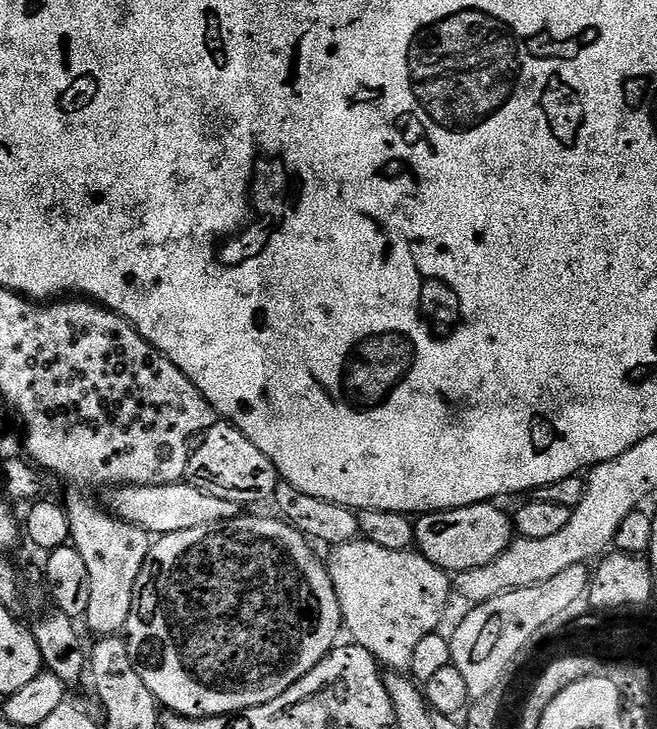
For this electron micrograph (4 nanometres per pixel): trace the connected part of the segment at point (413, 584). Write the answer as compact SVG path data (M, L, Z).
M357 538L348 544L337 544L326 556L326 567L340 603L340 618L343 627L350 635L351 643L365 648L375 656L377 664L385 669L401 674L408 672L414 649L422 638L437 631L444 620L444 611L448 608L448 599L452 596L452 584L449 573L442 571L434 562L430 562L419 551L386 550L374 546L374 542Z

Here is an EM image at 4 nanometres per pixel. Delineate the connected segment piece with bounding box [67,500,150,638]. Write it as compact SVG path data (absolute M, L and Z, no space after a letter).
M80 500L73 508L69 507L67 513L71 547L82 554L86 571L90 574L90 606L86 613L88 628L103 638L123 633L128 627L130 606L134 602L132 591L148 557L150 536L138 526L122 522L97 508Z

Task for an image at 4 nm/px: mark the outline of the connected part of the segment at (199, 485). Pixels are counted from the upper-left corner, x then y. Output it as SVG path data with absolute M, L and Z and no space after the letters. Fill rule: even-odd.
M218 422L213 428L203 433L202 439L191 449L188 458L187 483L206 494L226 498L241 506L256 504L259 500L271 501L276 494L278 473L276 467L242 434L234 425ZM201 442L200 445L198 445ZM197 447L197 448L196 448Z

